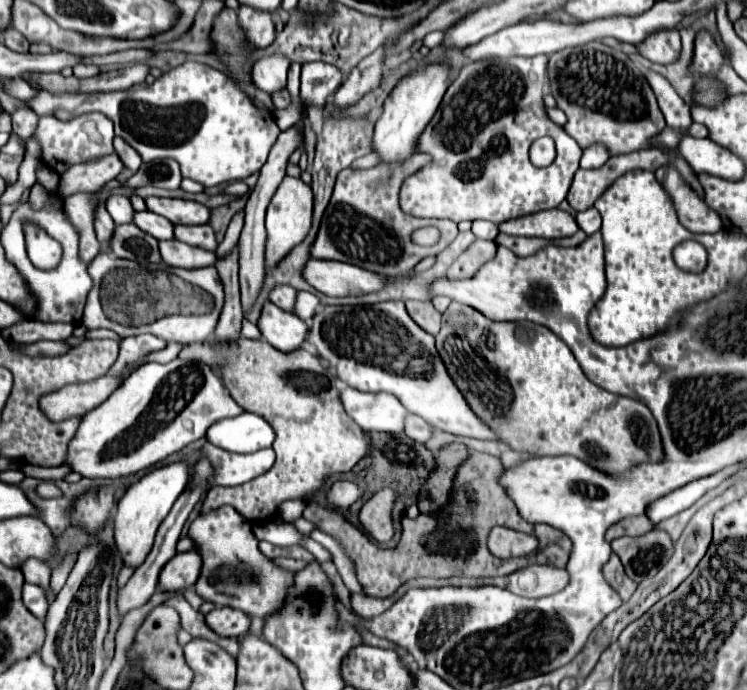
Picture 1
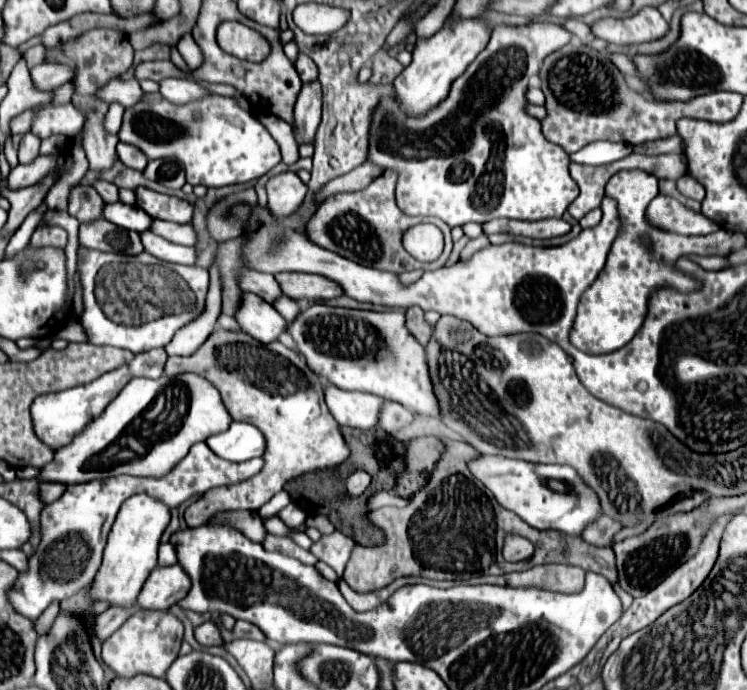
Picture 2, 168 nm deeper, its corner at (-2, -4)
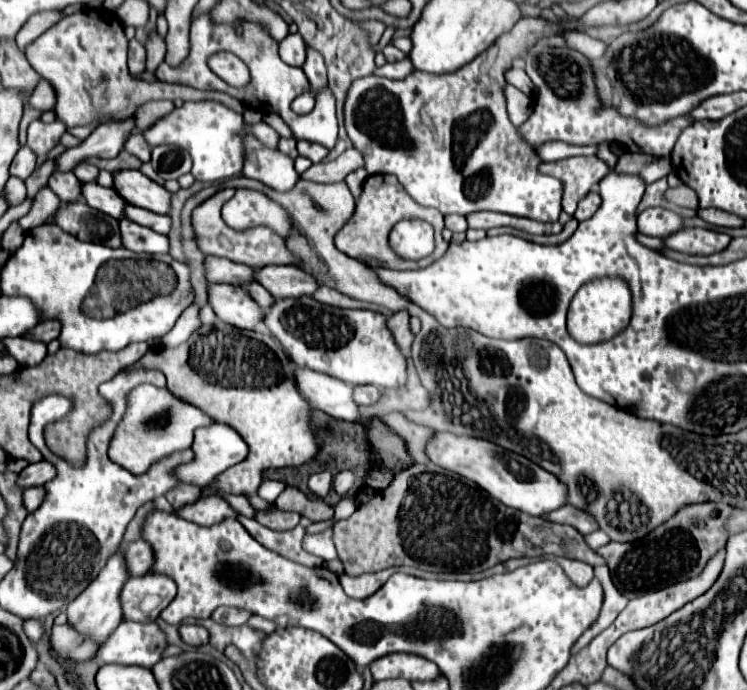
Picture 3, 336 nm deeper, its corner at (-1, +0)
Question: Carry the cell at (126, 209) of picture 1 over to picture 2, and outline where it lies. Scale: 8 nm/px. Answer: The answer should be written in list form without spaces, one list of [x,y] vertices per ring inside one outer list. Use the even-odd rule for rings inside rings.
[[[96,181],[96,183],[94,183],[94,189],[100,193],[100,197],[104,199],[104,203],[116,203],[116,201],[120,201],[120,197],[118,197],[118,187],[116,187],[114,183]]]

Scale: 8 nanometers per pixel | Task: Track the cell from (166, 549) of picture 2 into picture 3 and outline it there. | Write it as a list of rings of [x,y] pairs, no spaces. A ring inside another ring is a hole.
[[[137,539],[127,543],[127,569],[131,569],[131,575],[145,575],[149,573],[153,565],[153,549],[147,541]]]

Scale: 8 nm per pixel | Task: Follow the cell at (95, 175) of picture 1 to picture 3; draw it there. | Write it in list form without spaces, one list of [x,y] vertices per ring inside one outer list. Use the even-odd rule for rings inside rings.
[[[89,9],[67,15],[25,47],[31,67],[47,79],[57,91],[55,113],[67,127],[87,125],[93,121],[119,121],[131,117],[143,103],[153,99],[181,101],[219,101],[237,113],[245,107],[227,93],[197,91],[173,83],[147,83],[133,79],[127,69],[127,37],[117,15],[107,9]]]

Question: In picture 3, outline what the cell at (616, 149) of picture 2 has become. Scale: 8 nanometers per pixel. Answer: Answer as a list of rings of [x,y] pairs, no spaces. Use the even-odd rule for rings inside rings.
[[[547,141],[547,145],[535,147],[535,151],[539,153],[543,161],[559,161],[559,159],[575,157],[575,155],[593,155],[597,147],[575,147],[575,145],[567,145],[561,141],[553,141],[553,143]]]

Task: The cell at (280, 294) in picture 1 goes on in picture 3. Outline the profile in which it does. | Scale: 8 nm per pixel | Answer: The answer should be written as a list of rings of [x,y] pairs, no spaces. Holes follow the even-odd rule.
[[[207,255],[205,261],[205,279],[209,283],[231,283],[241,285],[245,281],[253,281],[253,269],[243,263],[235,263],[223,257]]]

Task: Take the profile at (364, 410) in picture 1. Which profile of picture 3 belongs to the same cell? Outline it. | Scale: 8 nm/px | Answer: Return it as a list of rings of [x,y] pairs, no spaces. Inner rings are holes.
[[[295,369],[295,385],[299,395],[311,403],[311,409],[343,421],[357,419],[359,407],[353,401],[353,387],[349,383],[311,369]]]

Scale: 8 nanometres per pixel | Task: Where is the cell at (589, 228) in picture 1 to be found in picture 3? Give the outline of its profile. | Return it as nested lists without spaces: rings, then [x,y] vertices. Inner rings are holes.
[[[593,189],[591,193],[587,193],[587,197],[585,197],[583,201],[579,201],[579,209],[575,211],[575,219],[577,219],[577,221],[585,221],[585,219],[589,219],[599,207],[601,207],[601,197],[599,197],[599,191]]]

